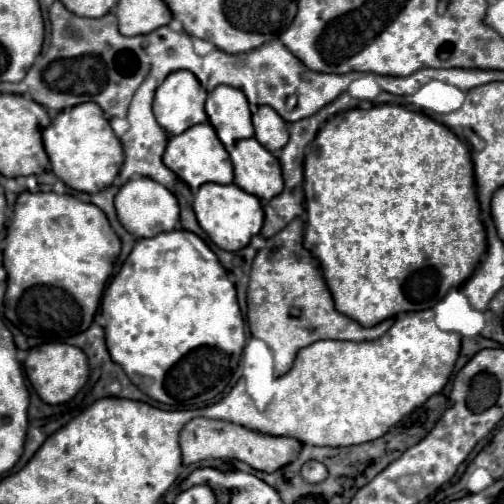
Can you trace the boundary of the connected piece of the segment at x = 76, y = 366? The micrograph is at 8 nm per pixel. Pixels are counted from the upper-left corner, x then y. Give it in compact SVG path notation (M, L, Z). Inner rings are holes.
M43 343L31 349L23 367L33 389L49 405L67 403L69 399L73 399L87 383L87 377L89 377L89 365L87 365L85 353L79 347L73 347L67 343Z

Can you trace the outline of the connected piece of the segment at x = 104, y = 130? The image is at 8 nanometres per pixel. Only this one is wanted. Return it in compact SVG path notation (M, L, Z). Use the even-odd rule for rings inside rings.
M81 103L69 111L61 111L53 123L43 129L43 145L53 173L75 191L97 193L109 187L123 165L121 141L115 137L97 103Z

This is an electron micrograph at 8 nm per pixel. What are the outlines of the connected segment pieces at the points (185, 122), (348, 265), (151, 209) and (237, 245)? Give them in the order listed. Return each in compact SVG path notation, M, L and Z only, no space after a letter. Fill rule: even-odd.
M173 71L157 87L153 113L167 133L179 135L185 129L207 121L207 113L203 109L205 99L207 91L191 71Z
M375 105L371 109L349 109L329 119L317 133L313 141L313 149L309 145L309 153L305 157L305 195L307 195L305 247L323 265L321 267L323 277L333 295L335 309L359 321L363 327L373 327L403 311L431 309L449 293L449 289L461 287L467 281L467 277L473 273L475 265L479 263L481 255L487 249L485 231L479 221L479 201L475 193L473 165L471 165L471 153L467 145L459 137L455 137L455 133L451 133L451 129L447 129L445 125L433 121L425 113L411 111L401 105Z
M133 177L129 179L119 193L115 195L115 209L121 225L135 237L155 237L163 231L173 231L179 223L179 205L175 195L159 185L157 181L151 181L149 177Z
M207 183L199 189L193 201L193 209L197 215L199 225L209 235L209 239L225 249L225 251L239 251L249 245L253 235L259 235L263 227L263 207L257 197L251 197L251 193L243 193L235 183L219 185L219 183Z

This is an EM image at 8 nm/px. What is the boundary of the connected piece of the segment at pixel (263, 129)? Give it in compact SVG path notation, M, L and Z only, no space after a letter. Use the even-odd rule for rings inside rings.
M267 105L259 107L259 111L253 115L253 125L255 125L255 139L267 151L279 151L289 141L287 123Z

